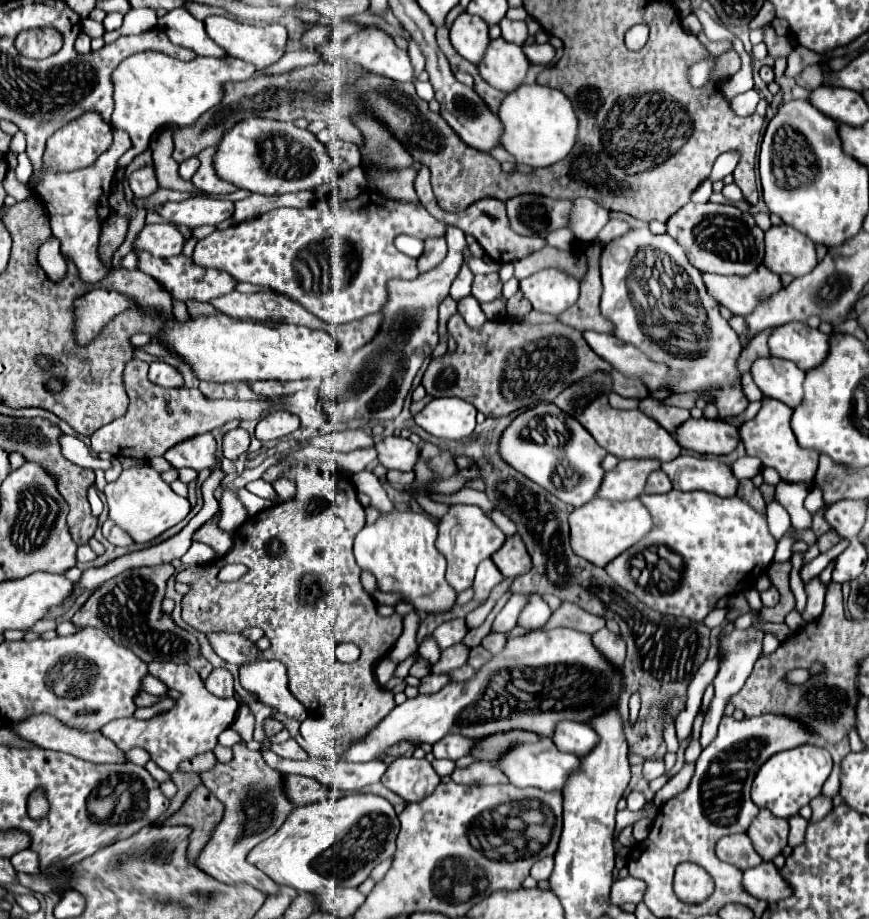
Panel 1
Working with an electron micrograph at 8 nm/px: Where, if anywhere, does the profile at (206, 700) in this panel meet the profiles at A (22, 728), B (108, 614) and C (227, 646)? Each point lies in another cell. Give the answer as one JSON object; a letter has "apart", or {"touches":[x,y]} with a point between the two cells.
{"A":{"touches":[113,741]},"B":{"touches":[168,661]},"C":"apart"}

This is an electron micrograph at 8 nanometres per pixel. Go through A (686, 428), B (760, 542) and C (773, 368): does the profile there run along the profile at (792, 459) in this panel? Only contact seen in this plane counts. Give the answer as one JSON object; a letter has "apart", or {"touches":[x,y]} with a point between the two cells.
{"A":{"touches":[740,435]},"B":"apart","C":{"touches":[779,401]}}

